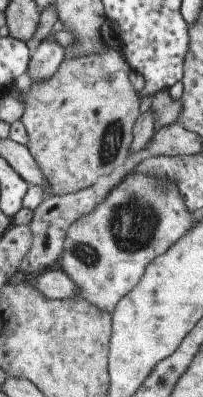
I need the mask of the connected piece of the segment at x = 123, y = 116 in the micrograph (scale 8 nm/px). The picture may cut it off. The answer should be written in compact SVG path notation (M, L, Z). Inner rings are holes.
M108 47L102 54L66 58L52 78L44 82L31 82L27 89L17 88L18 96L22 96L20 100L24 100L21 122L28 132L26 148L34 156L48 182L48 186L43 188L46 198L84 190L94 186L98 178L112 174L120 166L128 166L130 144L134 138L132 126L141 113L138 92L129 80L131 71L123 53Z

